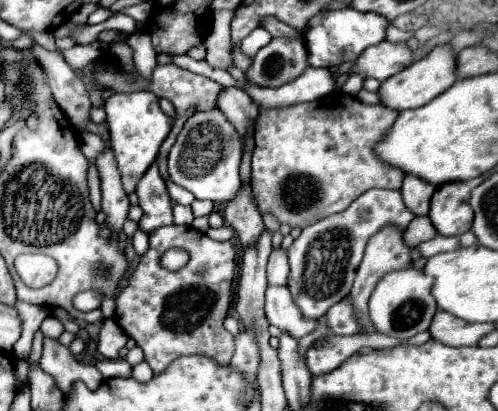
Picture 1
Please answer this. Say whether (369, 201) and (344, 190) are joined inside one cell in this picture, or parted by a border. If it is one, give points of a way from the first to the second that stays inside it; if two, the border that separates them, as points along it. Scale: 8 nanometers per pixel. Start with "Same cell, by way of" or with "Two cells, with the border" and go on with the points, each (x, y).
Two cells, with the border (319, 221), (332, 214), (343, 212), (352, 202), (358, 199), (358, 196), (361, 196), (368, 190), (388, 189), (400, 191)

